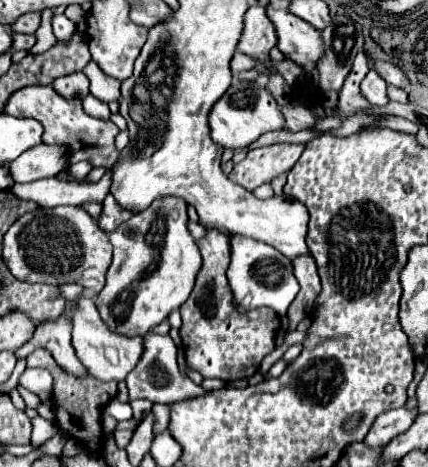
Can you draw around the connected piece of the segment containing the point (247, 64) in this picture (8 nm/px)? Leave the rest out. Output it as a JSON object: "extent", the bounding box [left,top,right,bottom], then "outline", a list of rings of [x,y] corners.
{"extent":[232,51,256,71],"outline":[[[236,51],[232,57],[232,71],[246,71],[246,69],[252,69],[254,65],[256,65],[256,61],[240,51]]]}

